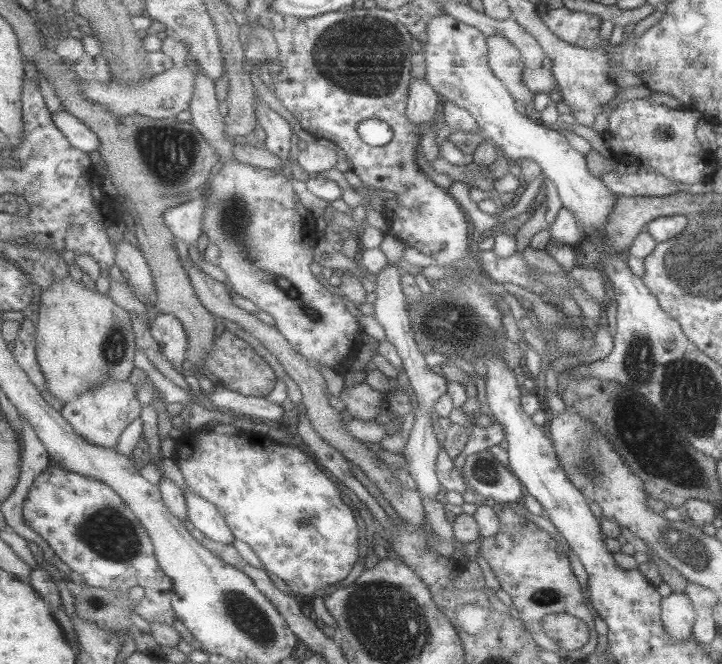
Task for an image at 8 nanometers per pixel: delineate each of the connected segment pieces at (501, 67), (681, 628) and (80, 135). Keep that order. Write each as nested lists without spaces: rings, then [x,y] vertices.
[[[493,35],[487,37],[489,68],[495,78],[510,92],[514,101],[521,108],[528,105],[535,94],[522,83],[525,68],[523,57],[518,48],[507,37]]]
[[[672,593],[661,600],[662,626],[676,643],[693,638],[696,610],[686,594]]]
[[[61,108],[54,114],[56,124],[68,135],[68,138],[82,150],[88,152],[100,151],[102,139],[98,133],[90,128],[84,121],[72,114],[66,108]]]

